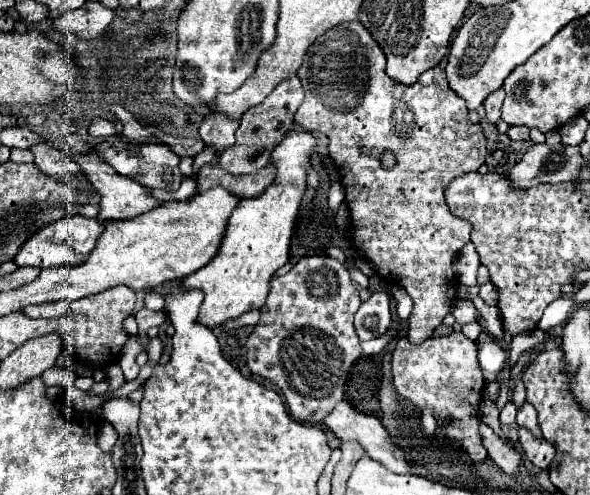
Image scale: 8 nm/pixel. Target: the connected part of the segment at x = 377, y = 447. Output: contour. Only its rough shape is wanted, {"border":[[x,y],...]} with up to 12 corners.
{"border":[[340,401],[324,423],[392,473],[412,475],[404,449],[374,415]]}

